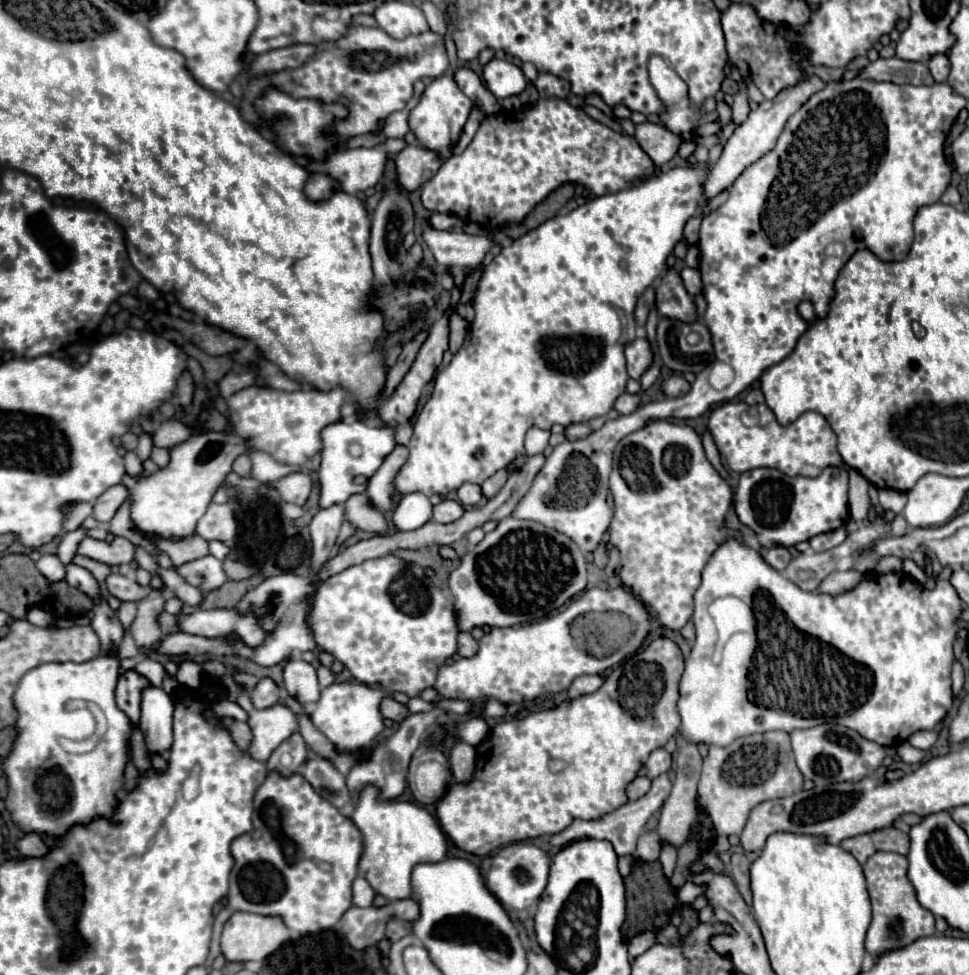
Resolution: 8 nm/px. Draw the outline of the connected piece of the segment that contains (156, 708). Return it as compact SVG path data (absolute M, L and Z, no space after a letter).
M154 685L142 691L140 729L144 733L148 751L166 751L172 745L172 697Z

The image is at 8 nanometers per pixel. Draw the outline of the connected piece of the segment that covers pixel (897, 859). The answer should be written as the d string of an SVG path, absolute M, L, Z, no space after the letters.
M880 851L864 863L864 875L872 901L872 923L866 933L866 949L874 959L884 951L900 949L904 945L910 945L918 937L928 937L934 933L934 915L918 903L906 871L908 861L898 853Z

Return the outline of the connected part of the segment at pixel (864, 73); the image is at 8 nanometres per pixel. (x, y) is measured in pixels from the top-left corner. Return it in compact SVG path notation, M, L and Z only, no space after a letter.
M898 57L890 59L876 59L868 63L864 69L860 69L860 79L872 79L872 81L892 81L896 85L932 85L934 79L924 63L912 63L902 61Z

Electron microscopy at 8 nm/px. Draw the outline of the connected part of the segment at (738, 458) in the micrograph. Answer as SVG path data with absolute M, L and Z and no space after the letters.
M722 403L710 415L708 429L714 437L714 443L720 455L726 459L728 467L736 473L746 473L756 467L778 469L786 475L804 475L818 477L826 467L842 467L840 453L836 449L836 433L830 423L820 413L804 413L800 419L790 423L788 427L778 425L774 413L766 405L756 405L756 421L752 425L744 423L744 413L750 407L746 403Z

